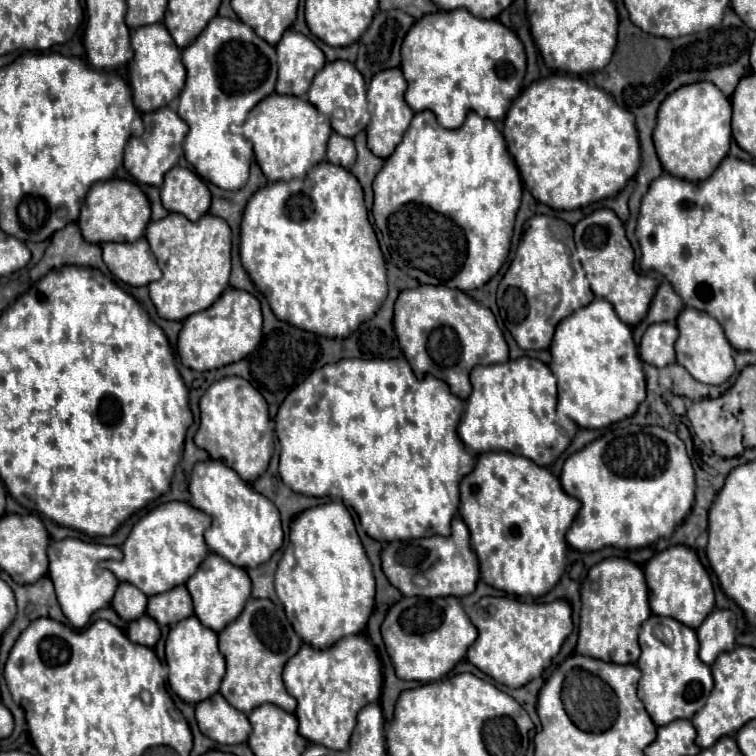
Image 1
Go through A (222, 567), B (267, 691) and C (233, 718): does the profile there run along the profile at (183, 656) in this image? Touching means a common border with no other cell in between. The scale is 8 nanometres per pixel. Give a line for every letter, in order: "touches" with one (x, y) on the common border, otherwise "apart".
A: touches (204, 624)
B: touches (224, 661)
C: touches (206, 698)

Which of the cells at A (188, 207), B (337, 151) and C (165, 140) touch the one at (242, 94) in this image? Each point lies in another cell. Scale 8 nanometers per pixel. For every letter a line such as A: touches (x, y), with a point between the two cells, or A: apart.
A: touches (197, 174)
B: apart
C: touches (186, 125)

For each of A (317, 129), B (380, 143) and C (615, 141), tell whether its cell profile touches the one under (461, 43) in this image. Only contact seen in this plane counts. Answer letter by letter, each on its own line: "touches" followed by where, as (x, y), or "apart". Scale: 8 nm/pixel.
A: apart
B: touches (406, 90)
C: touches (511, 103)

